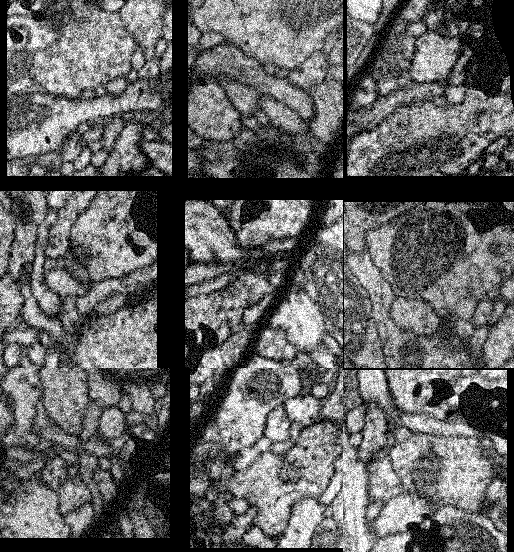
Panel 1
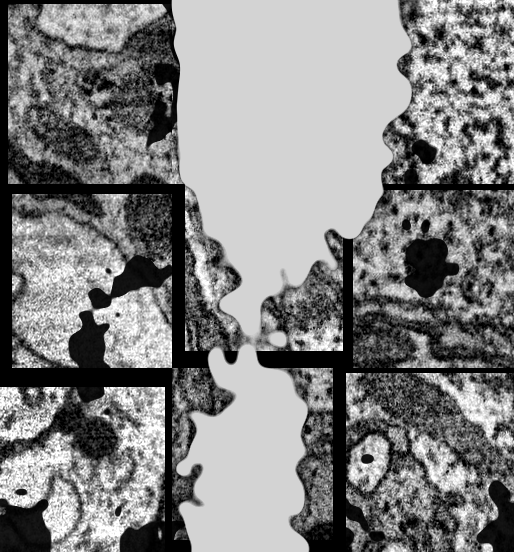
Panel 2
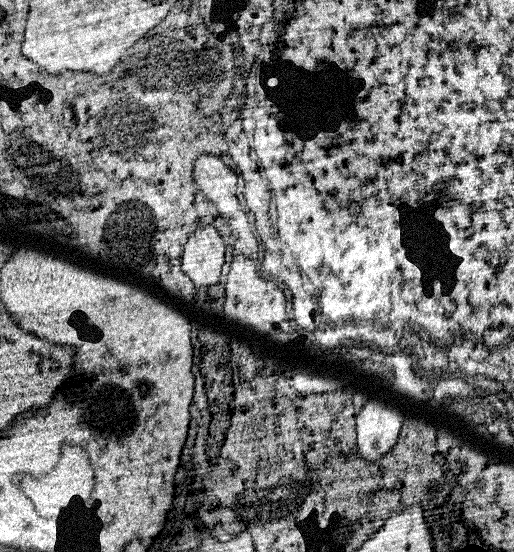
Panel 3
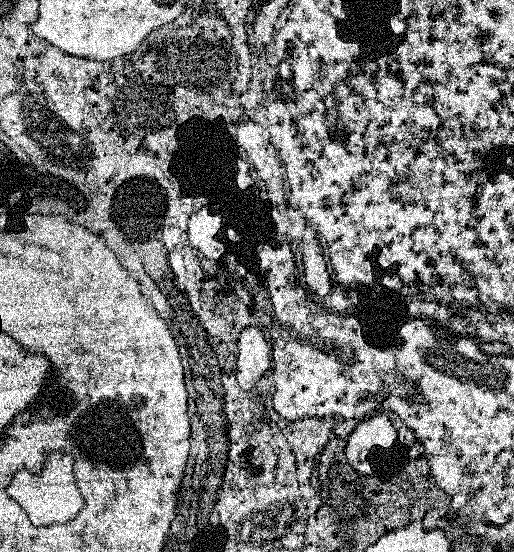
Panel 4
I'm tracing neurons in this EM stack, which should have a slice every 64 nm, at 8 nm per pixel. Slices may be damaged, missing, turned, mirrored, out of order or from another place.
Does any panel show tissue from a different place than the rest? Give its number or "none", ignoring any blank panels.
1

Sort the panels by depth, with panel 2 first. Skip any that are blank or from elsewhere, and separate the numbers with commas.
2, 3, 4

